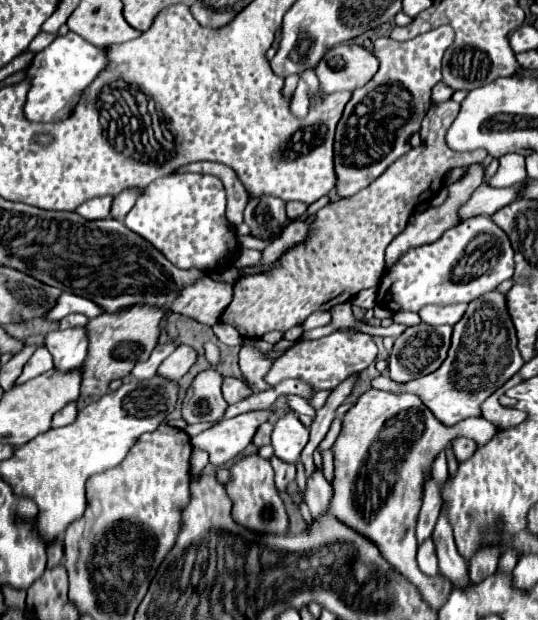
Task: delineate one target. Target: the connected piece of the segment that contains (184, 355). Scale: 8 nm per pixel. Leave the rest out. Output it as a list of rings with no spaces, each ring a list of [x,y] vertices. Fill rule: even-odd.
[[[178,346],[158,368],[158,374],[170,380],[180,380],[196,362],[198,354],[192,346]]]

